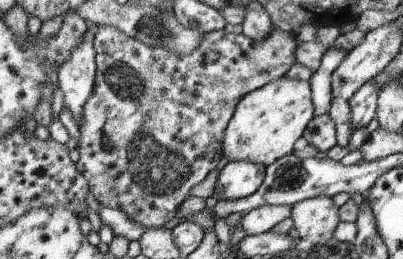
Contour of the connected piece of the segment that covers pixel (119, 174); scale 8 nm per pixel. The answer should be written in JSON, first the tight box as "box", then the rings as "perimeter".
{"box":[76,26,296,229],"perimeter":[[[98,26],[94,38],[94,47],[96,50],[96,77],[92,95],[82,106],[82,115],[78,122],[80,139],[78,149],[80,157],[76,163],[77,170],[87,179],[88,188],[91,194],[98,200],[99,204],[110,209],[121,209],[127,216],[136,223],[153,229],[154,227],[163,227],[173,217],[178,215],[180,204],[189,197],[189,190],[196,184],[199,184],[215,166],[219,164],[222,154],[220,153],[224,132],[228,122],[235,112],[238,102],[251,91],[266,85],[275,79],[280,79],[293,66],[295,59],[296,40],[277,28],[265,41],[260,43],[246,38],[241,34],[230,33],[223,30],[208,32],[204,34],[201,44],[188,55],[178,55],[173,51],[163,48],[149,46],[147,43],[135,40],[127,36],[123,31],[112,26]]]}

